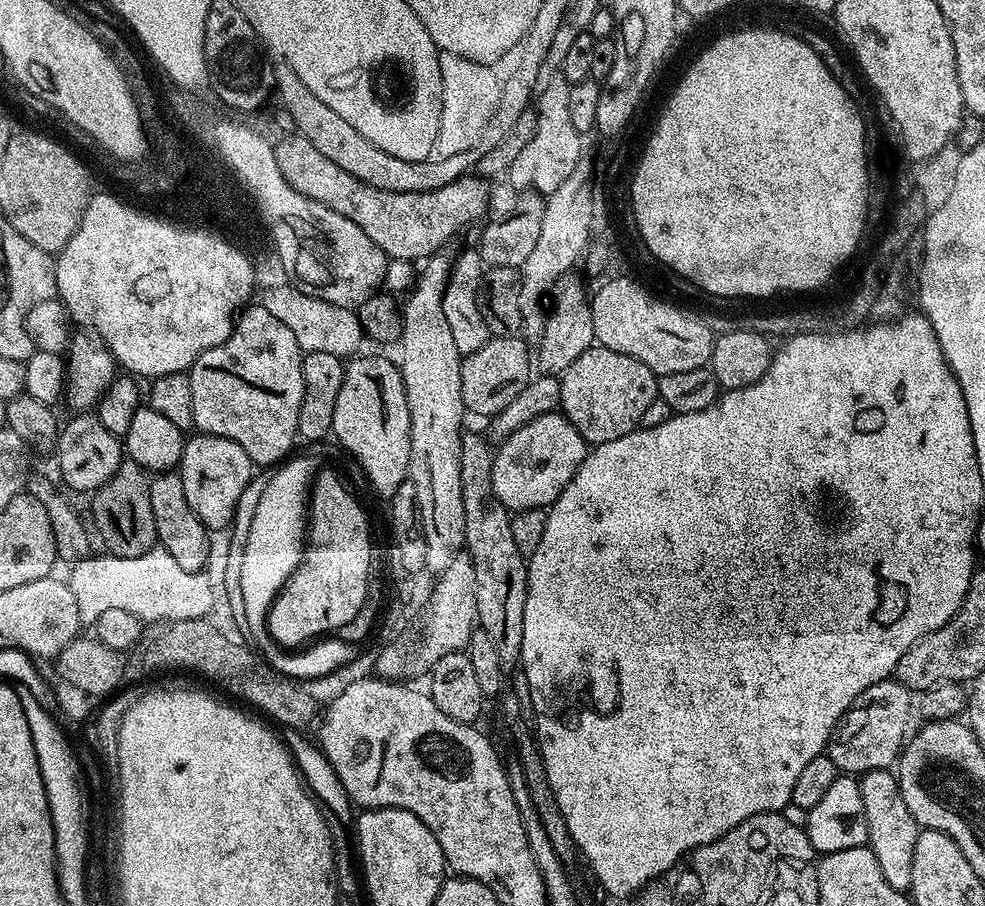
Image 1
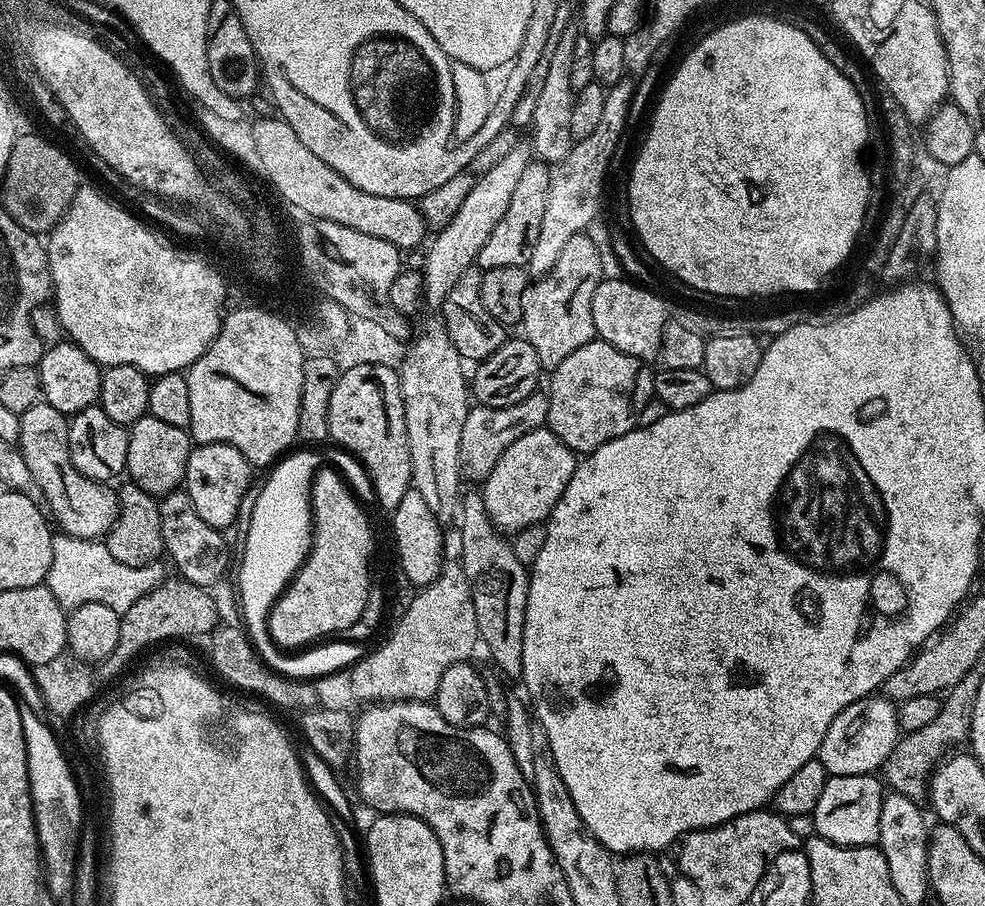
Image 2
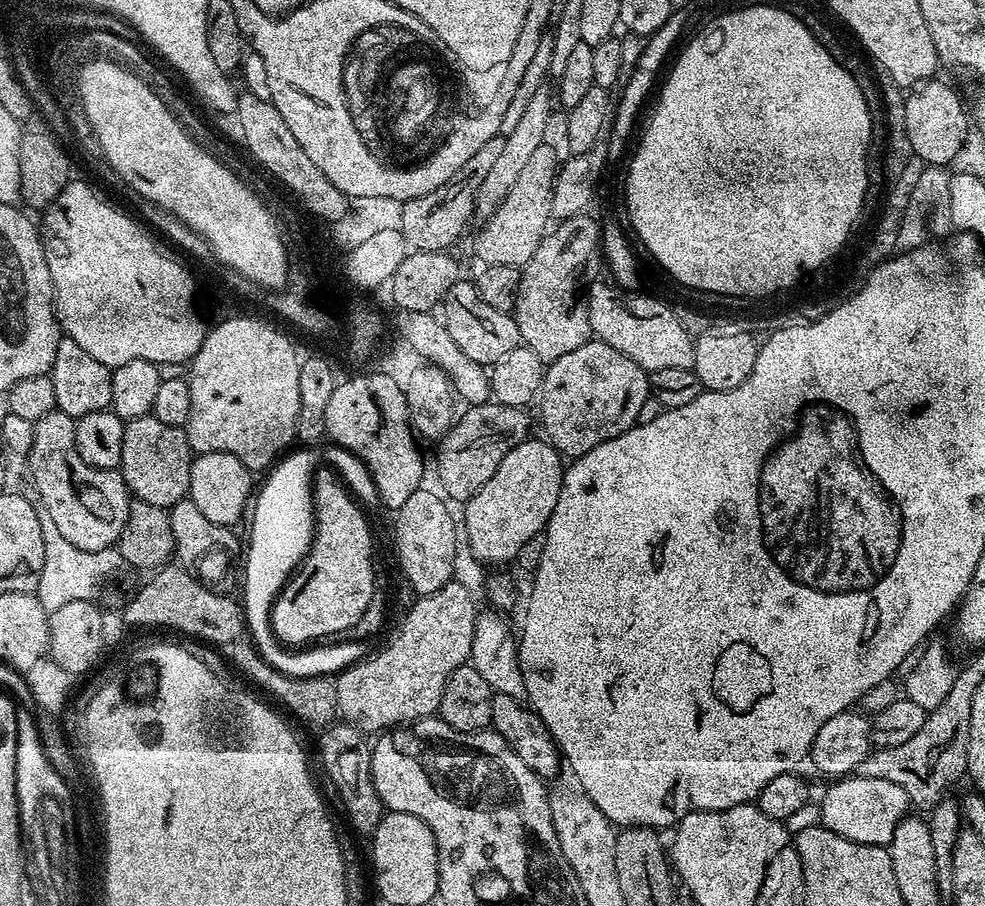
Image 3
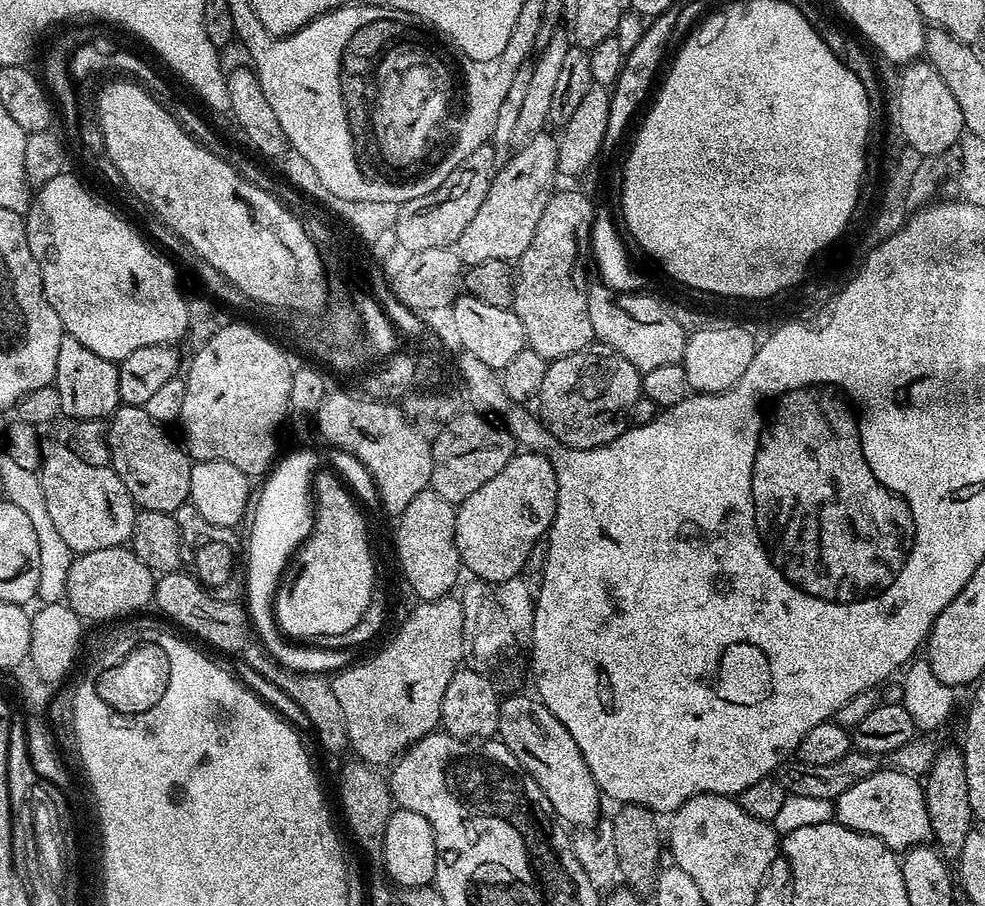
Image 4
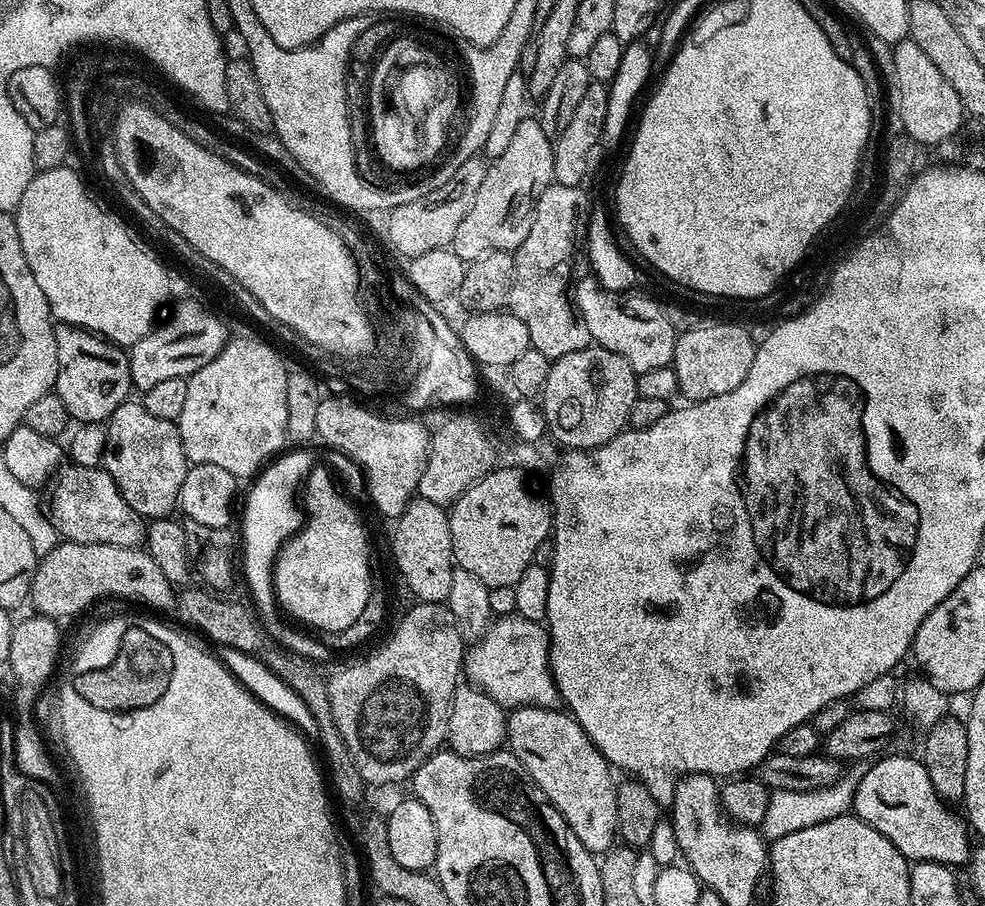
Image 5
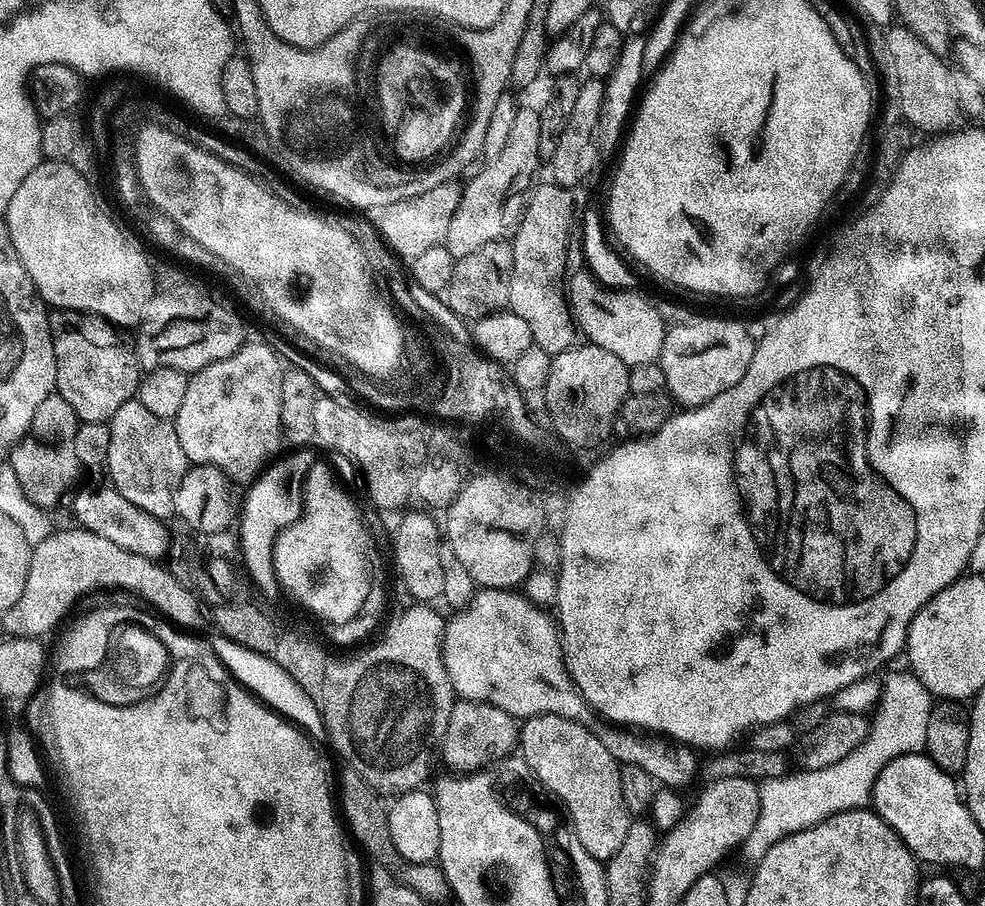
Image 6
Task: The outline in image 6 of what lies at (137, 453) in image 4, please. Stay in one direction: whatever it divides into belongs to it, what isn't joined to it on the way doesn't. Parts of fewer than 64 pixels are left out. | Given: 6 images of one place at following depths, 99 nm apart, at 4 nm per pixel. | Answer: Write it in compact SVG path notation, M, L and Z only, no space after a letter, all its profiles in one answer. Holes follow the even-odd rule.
M133 398L114 410L107 426L110 430L110 454L106 473L112 479L109 480L111 487L122 494L126 502L134 502L138 510L146 510L146 514L159 520L171 521L176 516L174 494L190 467L186 450L182 450L182 442L178 442L175 423L158 418L158 414L142 406L140 399Z

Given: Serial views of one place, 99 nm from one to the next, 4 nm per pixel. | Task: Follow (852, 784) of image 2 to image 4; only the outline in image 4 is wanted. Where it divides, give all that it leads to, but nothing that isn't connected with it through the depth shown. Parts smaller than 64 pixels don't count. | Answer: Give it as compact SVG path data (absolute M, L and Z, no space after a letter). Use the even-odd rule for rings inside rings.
M881 770L862 778L858 786L850 786L846 794L834 801L834 816L848 828L877 836L893 850L915 848L933 839L925 789L909 772Z

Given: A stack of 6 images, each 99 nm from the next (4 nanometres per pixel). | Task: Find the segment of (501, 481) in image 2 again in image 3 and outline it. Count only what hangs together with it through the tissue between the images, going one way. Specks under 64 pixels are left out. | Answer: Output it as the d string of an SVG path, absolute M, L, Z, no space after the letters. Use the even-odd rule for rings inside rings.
M529 438L515 444L502 458L498 470L463 505L462 536L468 539L468 548L476 560L484 564L509 564L516 559L518 550L547 529L550 514L558 506L562 478L566 467L560 452L547 439Z

